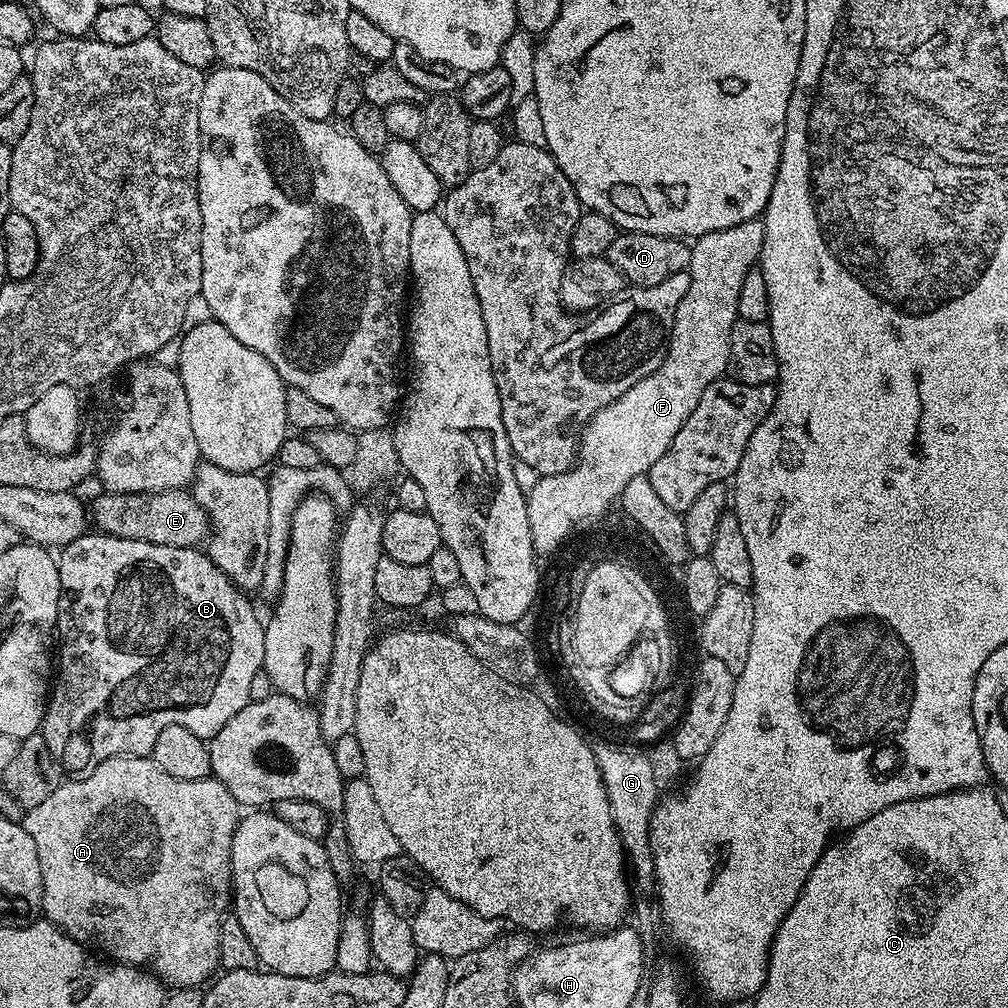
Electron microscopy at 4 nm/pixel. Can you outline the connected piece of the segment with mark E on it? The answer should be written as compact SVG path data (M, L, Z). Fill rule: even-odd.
M183 488L138 494L106 490L90 504L90 516L93 525L97 525L97 529L105 535L130 538L138 542L154 542L158 546L195 548L203 545L210 535L206 510L198 506L191 491Z

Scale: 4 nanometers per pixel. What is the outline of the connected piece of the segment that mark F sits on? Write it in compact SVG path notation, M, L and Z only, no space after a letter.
M757 218L747 220L738 226L730 226L726 230L711 232L699 237L692 244L692 257L688 267L690 290L686 290L686 298L678 302L678 310L674 314L672 336L668 340L668 353L664 355L662 366L654 370L642 382L630 386L622 398L610 402L602 410L598 410L583 425L578 437L578 459L572 467L562 474L541 476L537 485L526 492L528 498L528 515L532 520L533 536L541 551L556 547L569 525L579 522L582 518L593 516L609 503L612 496L623 493L623 487L630 478L648 473L670 450L678 430L694 414L694 406L698 406L698 398L702 398L702 390L716 380L721 379L728 372L728 355L730 354L730 334L738 319L738 294L742 294L742 278L751 268L757 267L764 241L764 221Z

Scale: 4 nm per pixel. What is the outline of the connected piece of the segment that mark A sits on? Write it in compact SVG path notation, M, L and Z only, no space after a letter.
M115 756L106 758L93 772L79 778L68 778L52 791L50 798L38 802L38 806L27 809L23 818L26 834L34 838L34 846L38 846L38 862L42 866L42 902L43 915L60 931L74 938L79 944L101 948L105 957L113 961L130 964L145 969L159 978L165 985L176 988L191 988L203 985L203 980L220 968L218 954L218 936L222 930L222 918L229 915L233 903L232 894L232 843L234 834L242 819L241 805L215 778L207 780L187 780L173 778L166 774L162 766L158 766L148 756Z

